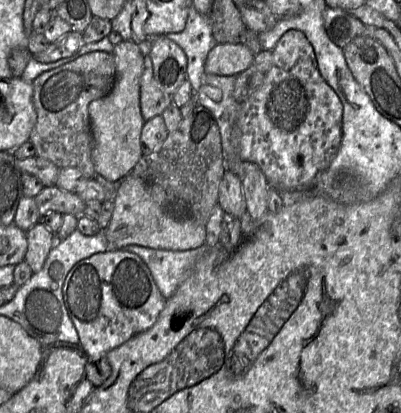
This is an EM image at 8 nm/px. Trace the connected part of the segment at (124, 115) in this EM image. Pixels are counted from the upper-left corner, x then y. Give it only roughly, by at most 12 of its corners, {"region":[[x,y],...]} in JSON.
{"region":[[114,46],[112,91],[88,111],[97,175],[114,182],[143,156],[144,55]]}

